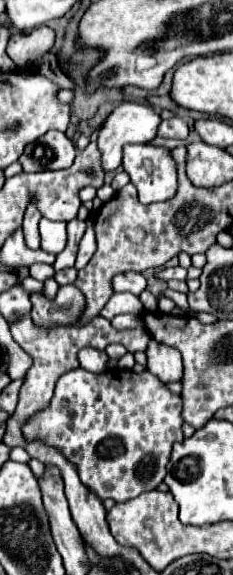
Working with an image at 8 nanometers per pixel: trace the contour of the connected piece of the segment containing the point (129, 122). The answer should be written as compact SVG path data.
M124 102L100 124L98 148L104 172L114 172L122 162L122 146L128 142L148 142L156 136L160 116L152 106Z

